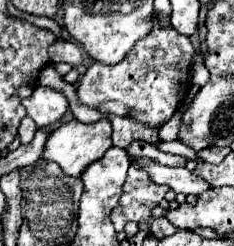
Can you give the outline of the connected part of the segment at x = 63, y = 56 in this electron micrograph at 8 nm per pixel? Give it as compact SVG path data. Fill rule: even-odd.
M57 39L51 47L49 47L49 61L51 63L69 63L73 67L83 63L83 51L77 43L67 41L67 39Z

